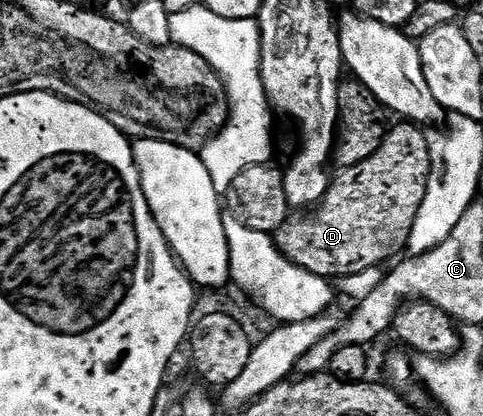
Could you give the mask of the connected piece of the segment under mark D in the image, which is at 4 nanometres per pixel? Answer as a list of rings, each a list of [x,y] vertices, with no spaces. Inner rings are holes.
[[[401,121],[398,124],[398,127],[390,126],[386,130],[383,145],[379,145],[379,149],[375,149],[367,161],[359,161],[359,165],[336,172],[325,196],[308,214],[290,214],[275,232],[277,248],[286,258],[308,273],[336,281],[343,275],[372,272],[380,263],[393,258],[396,260],[408,248],[415,217],[419,217],[419,205],[423,205],[423,197],[429,192],[431,161],[428,134],[416,123]]]

